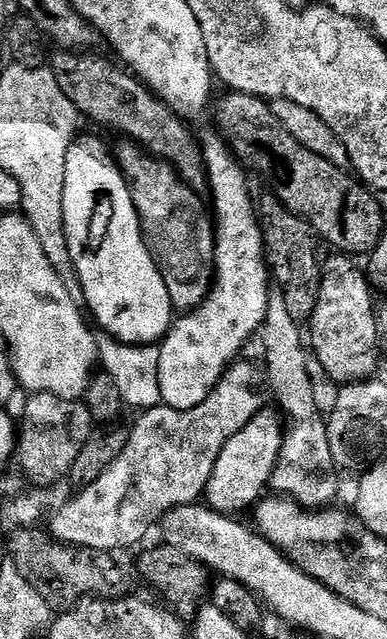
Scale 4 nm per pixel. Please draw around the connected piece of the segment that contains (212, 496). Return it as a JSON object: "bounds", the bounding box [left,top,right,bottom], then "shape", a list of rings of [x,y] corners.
{"bounds":[205,408,284,516],"shape":[[[263,408],[259,414],[252,416],[252,420],[248,420],[248,424],[244,424],[244,428],[240,428],[228,444],[224,444],[206,485],[205,505],[217,514],[227,516],[241,515],[241,510],[249,511],[270,486],[270,477],[280,456],[283,429],[284,419],[277,409]]]}

